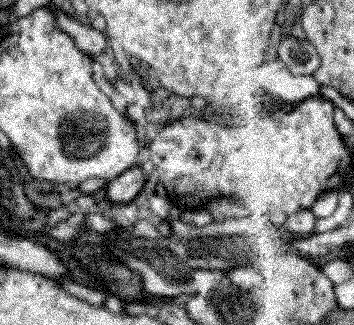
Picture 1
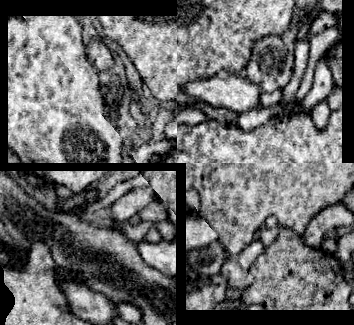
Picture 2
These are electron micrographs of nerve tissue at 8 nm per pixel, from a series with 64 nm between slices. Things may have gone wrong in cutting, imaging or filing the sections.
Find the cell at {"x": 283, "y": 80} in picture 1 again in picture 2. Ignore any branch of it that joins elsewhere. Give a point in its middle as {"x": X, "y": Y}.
{"x": 226, "y": 90}

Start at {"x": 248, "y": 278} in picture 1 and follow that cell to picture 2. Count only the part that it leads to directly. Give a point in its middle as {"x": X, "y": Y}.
{"x": 247, "y": 165}

